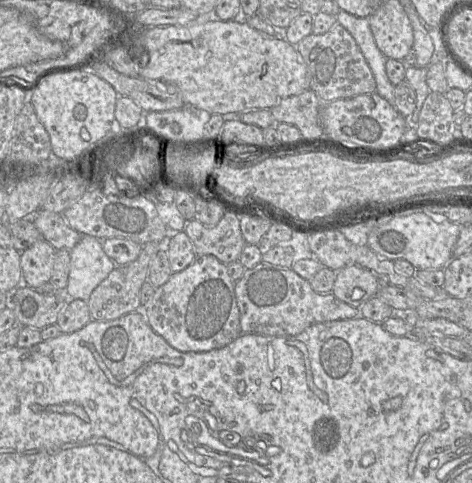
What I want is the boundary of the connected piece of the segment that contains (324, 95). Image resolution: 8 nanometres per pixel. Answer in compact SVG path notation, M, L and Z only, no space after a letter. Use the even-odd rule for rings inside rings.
M339 23L324 34L303 38L296 49L309 76L309 87L322 103L376 92L374 75L352 35Z

